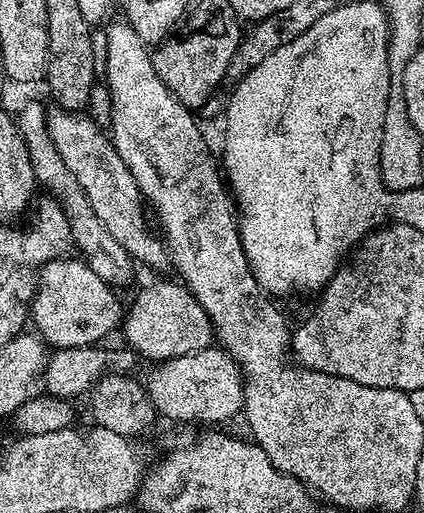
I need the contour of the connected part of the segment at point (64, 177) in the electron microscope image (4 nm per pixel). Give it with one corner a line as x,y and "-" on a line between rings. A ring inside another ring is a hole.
31,102
17,116
19,129
22,130
22,136
30,150
30,162
36,181
39,181
42,187
44,184
51,191
48,193
51,193
58,200
70,224
72,243
77,250
78,248
83,250
81,252
82,257
87,261
90,269
106,284
114,288
121,288
121,286
130,282
135,261
117,241
117,238
109,233
108,227
97,218
96,211
93,210
89,198
85,196
80,182
68,170
64,159
61,158
61,154
57,150
57,146
53,144
52,136
48,132
47,113
46,107
43,108
41,103

